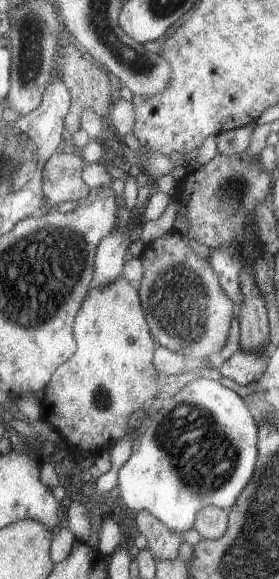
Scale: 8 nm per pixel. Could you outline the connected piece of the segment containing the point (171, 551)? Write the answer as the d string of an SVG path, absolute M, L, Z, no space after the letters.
M150 511L137 513L135 523L139 534L148 539L148 548L156 559L162 561L178 559L178 549L184 542L180 533L172 533L172 529L168 529L162 521L150 515Z

